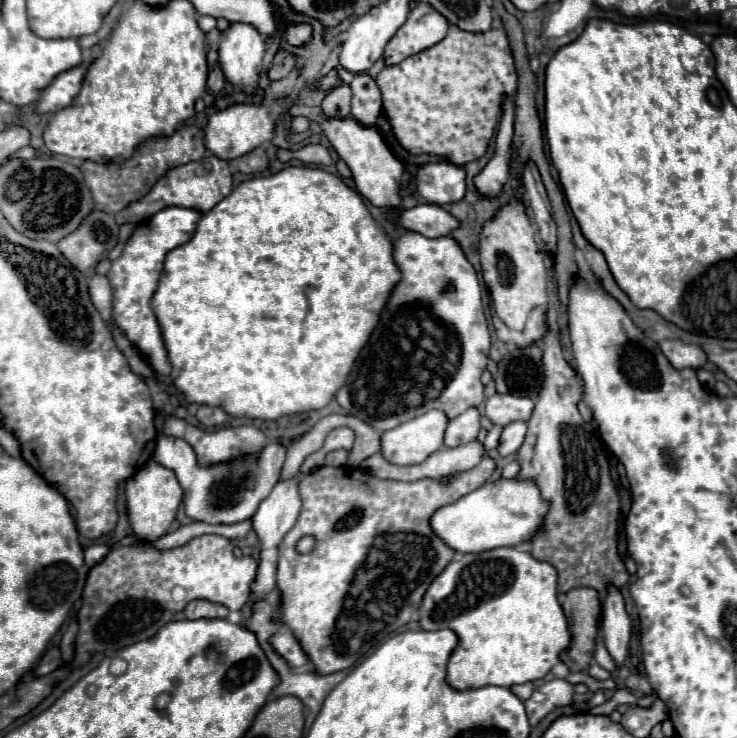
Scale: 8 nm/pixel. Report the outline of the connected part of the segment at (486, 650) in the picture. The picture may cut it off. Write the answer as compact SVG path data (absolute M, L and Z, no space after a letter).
M498 547L484 553L468 553L456 557L428 587L420 605L420 629L438 631L454 629L458 633L458 647L448 661L446 681L454 689L476 689L484 685L512 687L516 683L538 681L560 663L560 653L570 645L568 619L556 595L558 571L534 559L528 551L516 547Z

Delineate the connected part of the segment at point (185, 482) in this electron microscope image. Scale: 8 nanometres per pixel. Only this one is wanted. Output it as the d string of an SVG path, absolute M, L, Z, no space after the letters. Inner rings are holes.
M158 435L154 459L176 473L186 493L184 505L186 515L190 519L204 523L240 523L256 513L260 501L266 499L272 487L280 481L280 471L286 459L286 447L278 441L270 441L256 455L242 455L232 461L202 467L198 465L194 449L184 443L184 439Z

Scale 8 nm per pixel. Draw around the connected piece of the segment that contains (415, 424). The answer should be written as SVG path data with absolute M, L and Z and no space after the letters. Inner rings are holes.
M432 409L386 433L382 433L382 453L396 465L416 465L444 447L448 417Z

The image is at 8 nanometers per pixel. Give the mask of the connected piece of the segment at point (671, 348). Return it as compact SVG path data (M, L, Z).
M666 339L666 341L660 341L658 345L676 369L684 369L684 367L700 369L708 363L706 351L694 343L684 343L682 339Z

